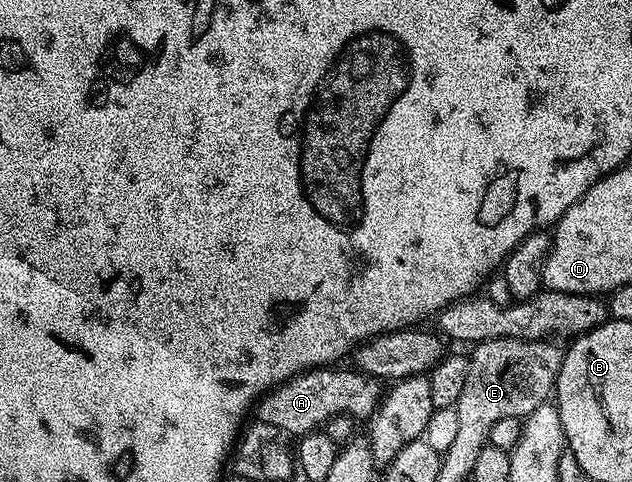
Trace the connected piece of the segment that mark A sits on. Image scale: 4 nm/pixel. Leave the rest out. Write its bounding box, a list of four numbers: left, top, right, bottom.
[255,368,383,436]

